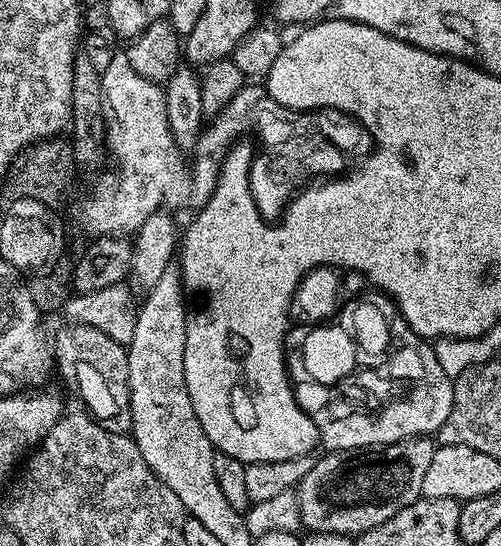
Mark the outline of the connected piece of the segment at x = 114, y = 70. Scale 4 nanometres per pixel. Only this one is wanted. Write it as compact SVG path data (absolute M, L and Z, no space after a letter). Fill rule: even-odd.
M116 54L113 62L103 73L103 110L107 113L106 151L115 169L107 172L91 188L91 197L79 204L79 224L88 232L88 237L125 236L138 232L155 212L164 206L176 210L191 196L191 172L187 169L184 153L180 152L171 133L165 110L164 89L149 82L129 66L125 54Z

